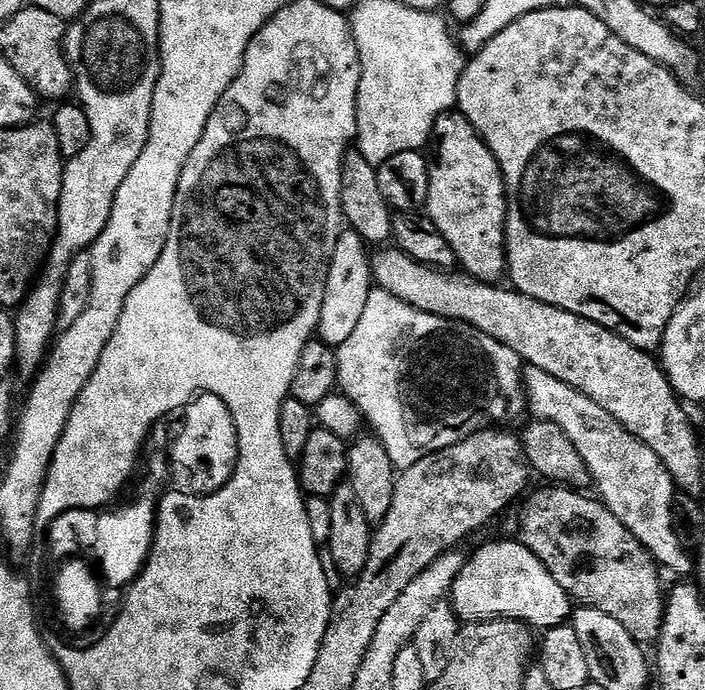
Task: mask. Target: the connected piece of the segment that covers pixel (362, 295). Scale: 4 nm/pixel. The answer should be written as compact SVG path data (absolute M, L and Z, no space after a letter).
M341 231L338 246L334 246L334 258L330 258L326 294L318 325L319 339L333 346L346 342L346 338L354 334L358 321L366 311L366 298L370 298L373 287L372 256L369 245L364 243L364 239L357 232Z

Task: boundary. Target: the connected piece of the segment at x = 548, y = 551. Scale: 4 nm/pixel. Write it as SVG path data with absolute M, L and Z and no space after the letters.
M567 486L544 487L548 488L527 497L528 509L520 524L519 539L554 574L554 582L573 601L610 614L641 646L655 645L666 603L666 588L660 585L662 572L656 561L599 499L591 500L583 491Z

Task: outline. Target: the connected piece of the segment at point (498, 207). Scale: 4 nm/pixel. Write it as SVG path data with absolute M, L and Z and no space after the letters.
M459 110L444 112L438 122L434 122L431 148L427 216L434 226L438 226L442 238L450 242L457 265L467 275L484 284L503 281L508 267L508 252L504 248L508 194L504 190L504 175L496 155Z

